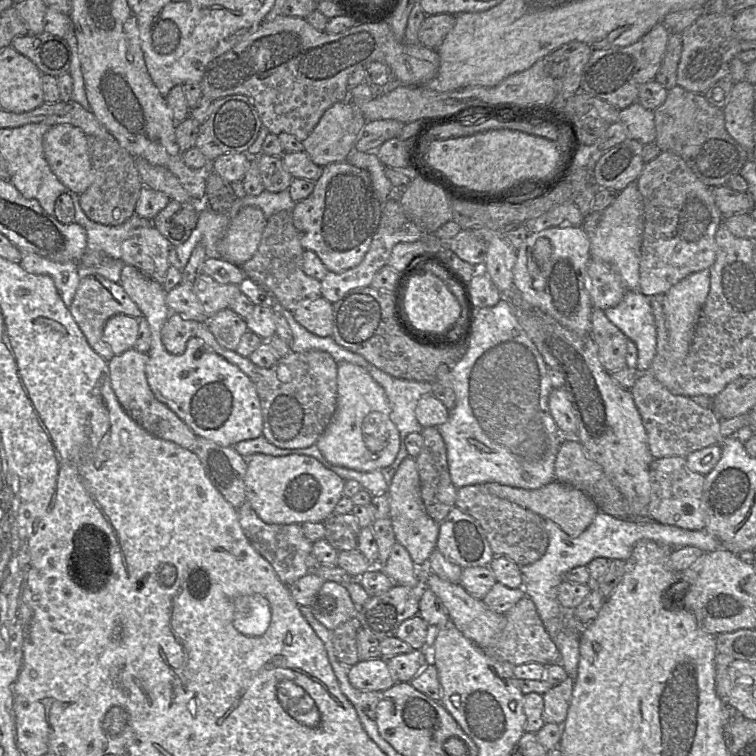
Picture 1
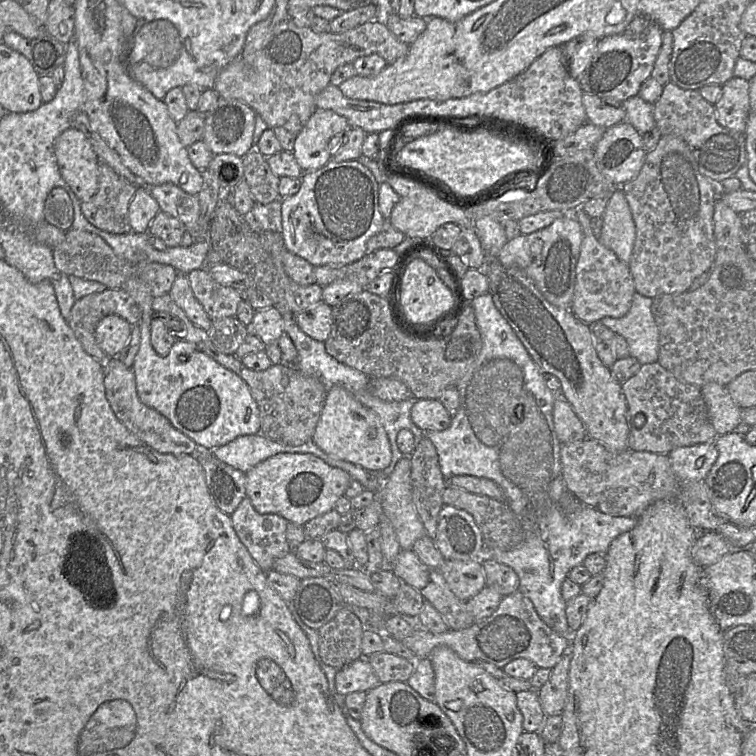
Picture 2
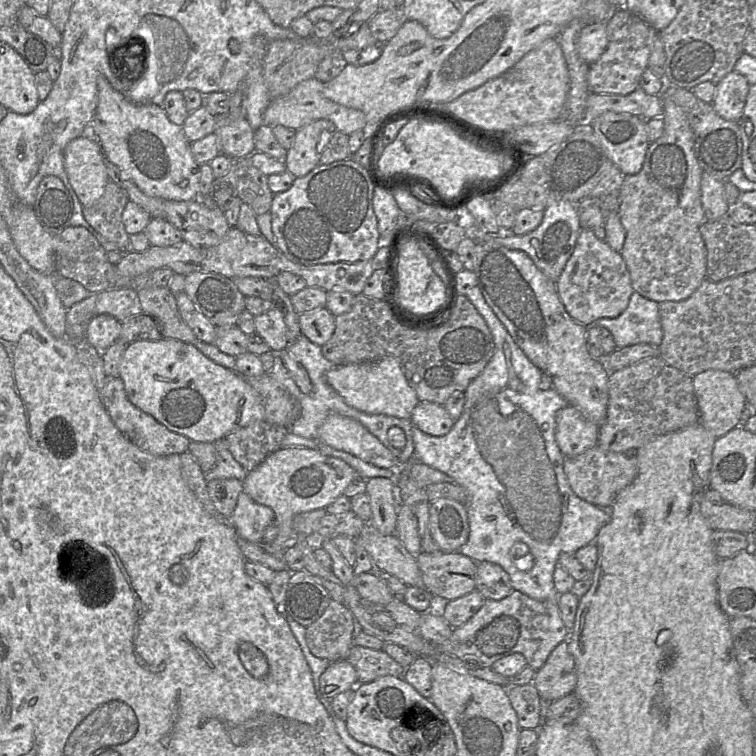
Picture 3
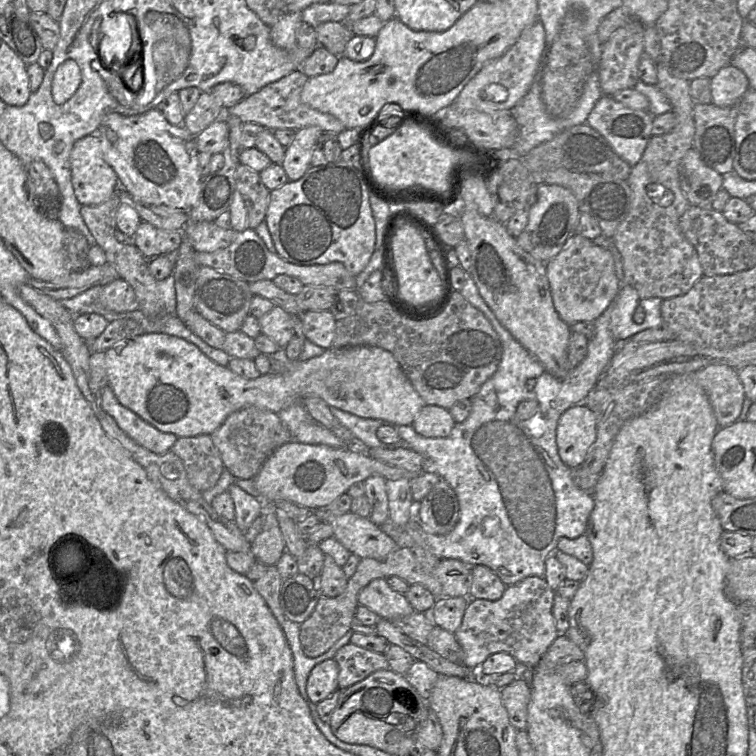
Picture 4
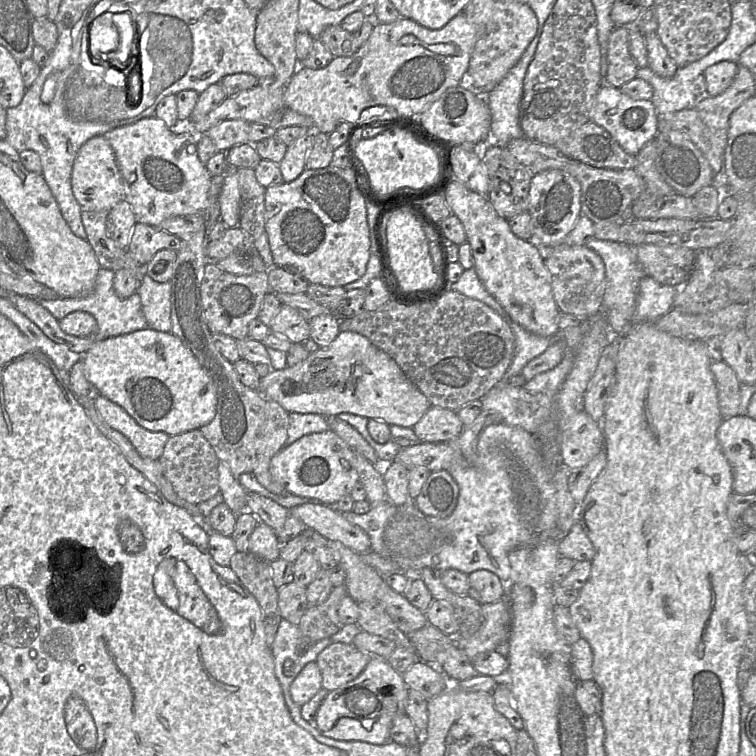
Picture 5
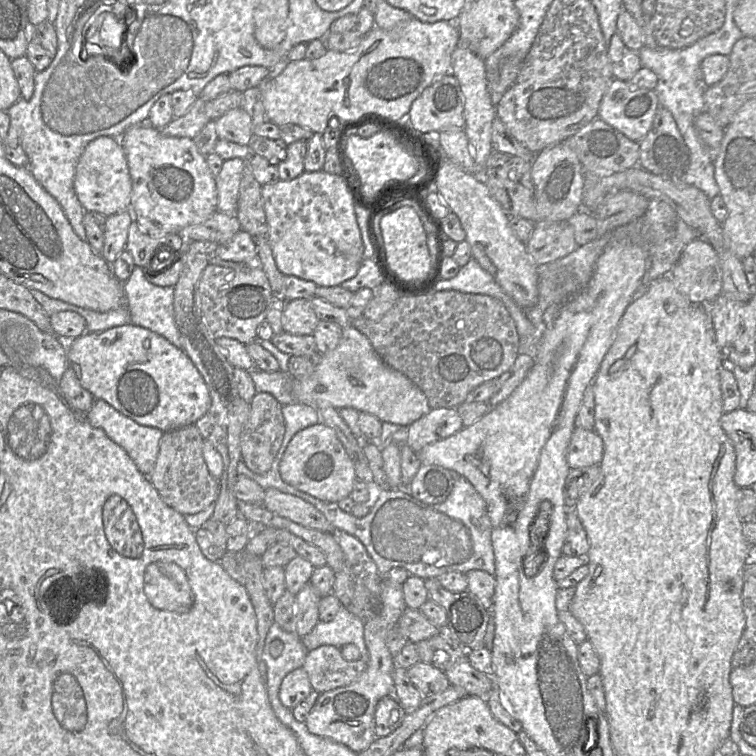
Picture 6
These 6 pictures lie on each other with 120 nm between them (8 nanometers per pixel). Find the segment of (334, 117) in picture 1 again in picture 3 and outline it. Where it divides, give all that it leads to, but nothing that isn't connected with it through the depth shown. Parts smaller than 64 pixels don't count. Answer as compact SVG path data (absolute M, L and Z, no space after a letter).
M317 120L297 130L294 143L283 160L286 171L295 178L302 178L311 172L320 164L319 144L322 133L334 131L334 124L328 120Z

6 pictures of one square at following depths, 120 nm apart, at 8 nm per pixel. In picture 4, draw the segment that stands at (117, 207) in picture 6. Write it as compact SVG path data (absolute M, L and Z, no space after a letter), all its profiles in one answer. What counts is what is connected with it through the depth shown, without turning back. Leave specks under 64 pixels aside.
M96 134L75 142L70 154L71 181L81 206L95 206L119 193L119 182L113 168L105 161Z

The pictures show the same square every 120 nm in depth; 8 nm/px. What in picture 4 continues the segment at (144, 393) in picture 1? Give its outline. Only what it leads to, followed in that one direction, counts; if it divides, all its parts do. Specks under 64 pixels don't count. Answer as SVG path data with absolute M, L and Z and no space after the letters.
M105 386L100 392L103 410L133 441L156 454L163 454L171 450L178 438L176 435L158 430L136 413L124 407L117 400L110 386Z

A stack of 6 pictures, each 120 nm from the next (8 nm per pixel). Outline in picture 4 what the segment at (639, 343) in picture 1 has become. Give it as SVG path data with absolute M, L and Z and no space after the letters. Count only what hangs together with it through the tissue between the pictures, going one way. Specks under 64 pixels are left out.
M623 284L612 302L610 329L616 341L645 329L662 327L662 302L658 297L640 299L634 287Z

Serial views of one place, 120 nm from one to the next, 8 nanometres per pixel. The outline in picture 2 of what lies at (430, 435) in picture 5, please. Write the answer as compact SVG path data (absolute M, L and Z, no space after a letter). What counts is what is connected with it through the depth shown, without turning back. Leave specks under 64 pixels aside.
M417 399L411 411L411 420L423 431L443 431L451 423L452 417L438 399Z

